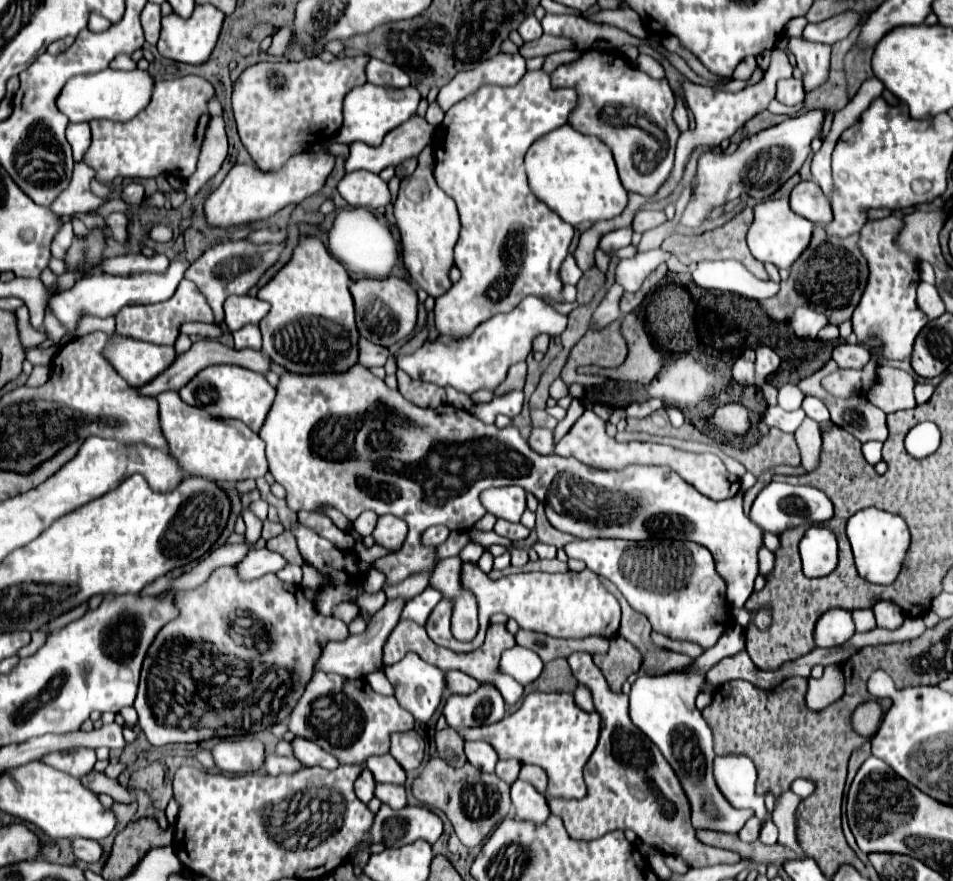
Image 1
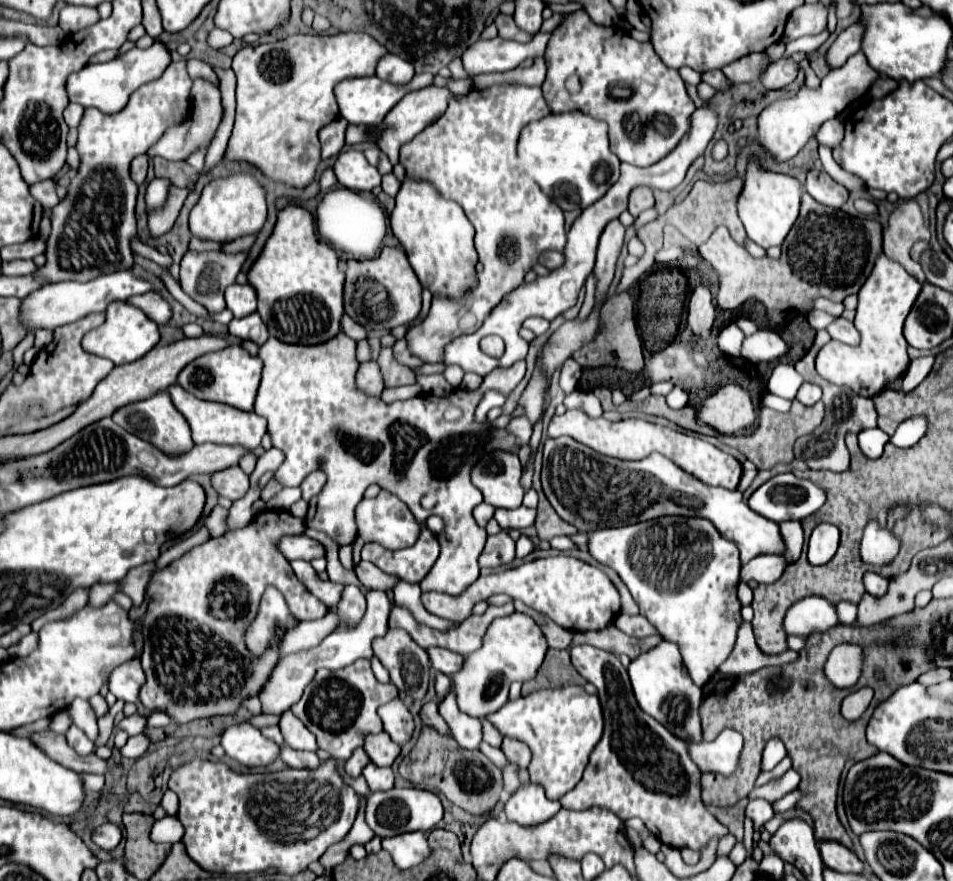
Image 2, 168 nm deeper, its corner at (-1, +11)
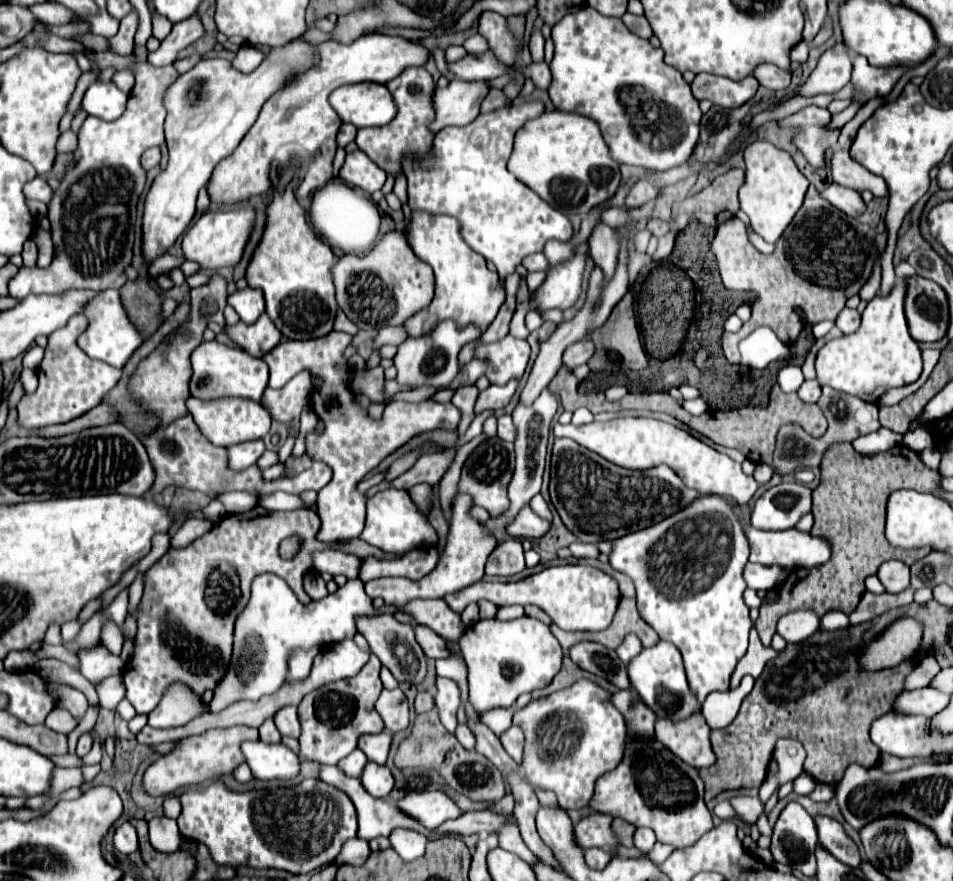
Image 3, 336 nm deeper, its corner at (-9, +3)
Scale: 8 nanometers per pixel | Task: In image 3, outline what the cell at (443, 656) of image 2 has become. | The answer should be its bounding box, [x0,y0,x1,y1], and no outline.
[415,626,449,660]

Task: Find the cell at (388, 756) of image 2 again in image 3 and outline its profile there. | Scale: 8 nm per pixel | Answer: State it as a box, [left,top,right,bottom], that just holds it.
[357,732,393,766]

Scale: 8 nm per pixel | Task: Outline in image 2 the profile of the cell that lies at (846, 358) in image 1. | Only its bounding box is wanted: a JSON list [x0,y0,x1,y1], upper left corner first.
[827,316,861,346]

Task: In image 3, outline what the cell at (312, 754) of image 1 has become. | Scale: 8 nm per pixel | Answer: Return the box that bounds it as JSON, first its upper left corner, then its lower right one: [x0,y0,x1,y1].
[273,706,301,738]

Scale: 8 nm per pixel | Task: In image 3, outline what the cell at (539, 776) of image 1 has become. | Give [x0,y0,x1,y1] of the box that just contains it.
[501,726,525,764]

